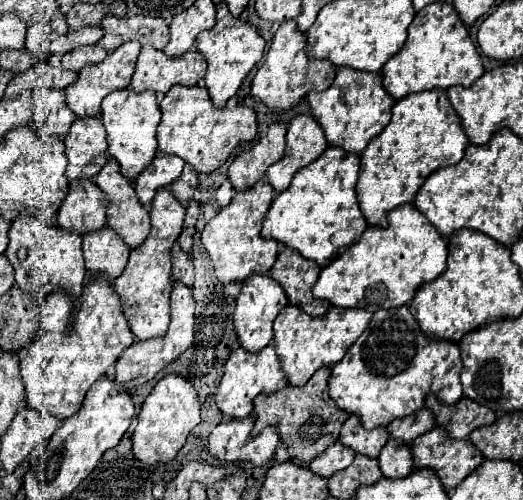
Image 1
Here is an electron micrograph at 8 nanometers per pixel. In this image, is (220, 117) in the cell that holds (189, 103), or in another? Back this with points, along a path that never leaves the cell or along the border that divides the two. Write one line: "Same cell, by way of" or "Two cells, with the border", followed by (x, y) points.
Same cell, by way of (197, 106)

